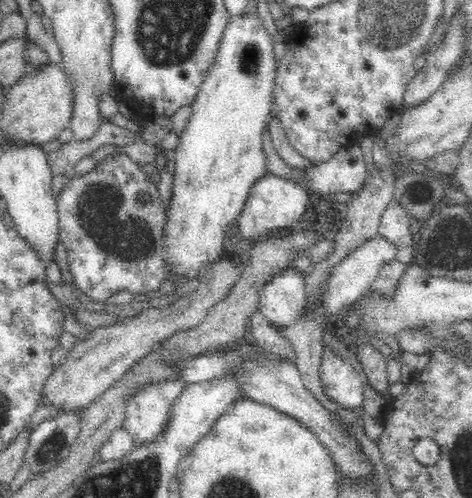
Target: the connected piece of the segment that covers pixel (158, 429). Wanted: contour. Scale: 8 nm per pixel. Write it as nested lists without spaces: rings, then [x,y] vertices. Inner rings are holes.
[[[178,378],[150,384],[150,386],[138,390],[134,394],[134,398],[129,401],[128,408],[126,408],[126,420],[123,425],[123,428],[131,437],[134,447],[153,446],[166,434],[166,428],[170,426],[170,420],[172,420],[174,404],[178,402],[178,398],[182,396],[186,386],[188,386],[186,380]]]

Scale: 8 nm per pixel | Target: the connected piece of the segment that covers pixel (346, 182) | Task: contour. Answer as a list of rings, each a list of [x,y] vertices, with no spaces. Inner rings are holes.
[[[359,144],[340,149],[330,160],[305,169],[309,194],[315,199],[335,192],[356,194],[369,176]]]

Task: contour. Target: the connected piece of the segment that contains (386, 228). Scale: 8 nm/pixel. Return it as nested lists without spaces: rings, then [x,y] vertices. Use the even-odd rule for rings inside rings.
[[[392,200],[382,213],[378,229],[378,233],[394,245],[395,258],[406,264],[410,264],[416,246],[415,237],[410,233],[409,218],[407,210],[398,201]]]

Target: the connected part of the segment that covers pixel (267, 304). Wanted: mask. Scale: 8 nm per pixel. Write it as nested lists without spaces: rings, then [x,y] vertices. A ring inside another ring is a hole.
[[[287,267],[264,285],[257,309],[272,326],[280,329],[298,320],[306,303],[305,279],[296,269]]]

